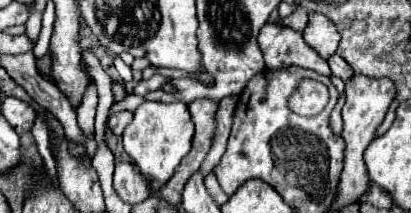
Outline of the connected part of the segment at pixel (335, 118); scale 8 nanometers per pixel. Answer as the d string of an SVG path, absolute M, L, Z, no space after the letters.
M340 94L337 104L335 105L334 109L332 110L330 114L330 127L332 131L337 135L341 135L343 130L341 110L344 104L345 104L345 96L344 94Z

